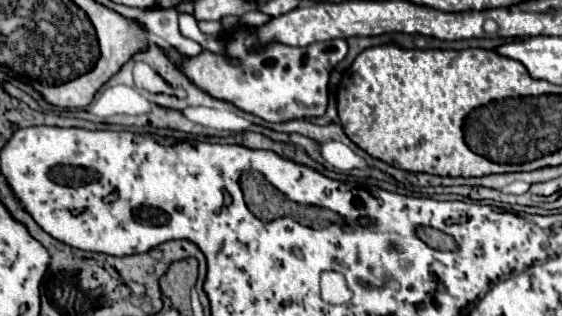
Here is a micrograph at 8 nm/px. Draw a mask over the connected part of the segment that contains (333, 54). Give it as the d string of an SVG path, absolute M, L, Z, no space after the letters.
M240 25L234 33L222 37L226 41L226 49L228 49L226 55L238 57L242 61L240 67L230 65L224 55L204 51L204 55L200 55L200 59L180 59L180 69L202 91L208 91L216 99L236 103L236 107L240 107L242 111L254 113L266 121L288 121L288 119L296 119L296 117L304 117L304 119L322 117L328 107L328 77L330 77L330 71L336 67L336 63L346 57L346 51L348 51L346 41L330 39L330 41L322 41L322 43L312 43L308 47L284 47L280 43L280 47L268 47L268 51L262 51L260 55L252 55L252 51L248 51L248 47L244 47L244 31L246 31L244 25Z

